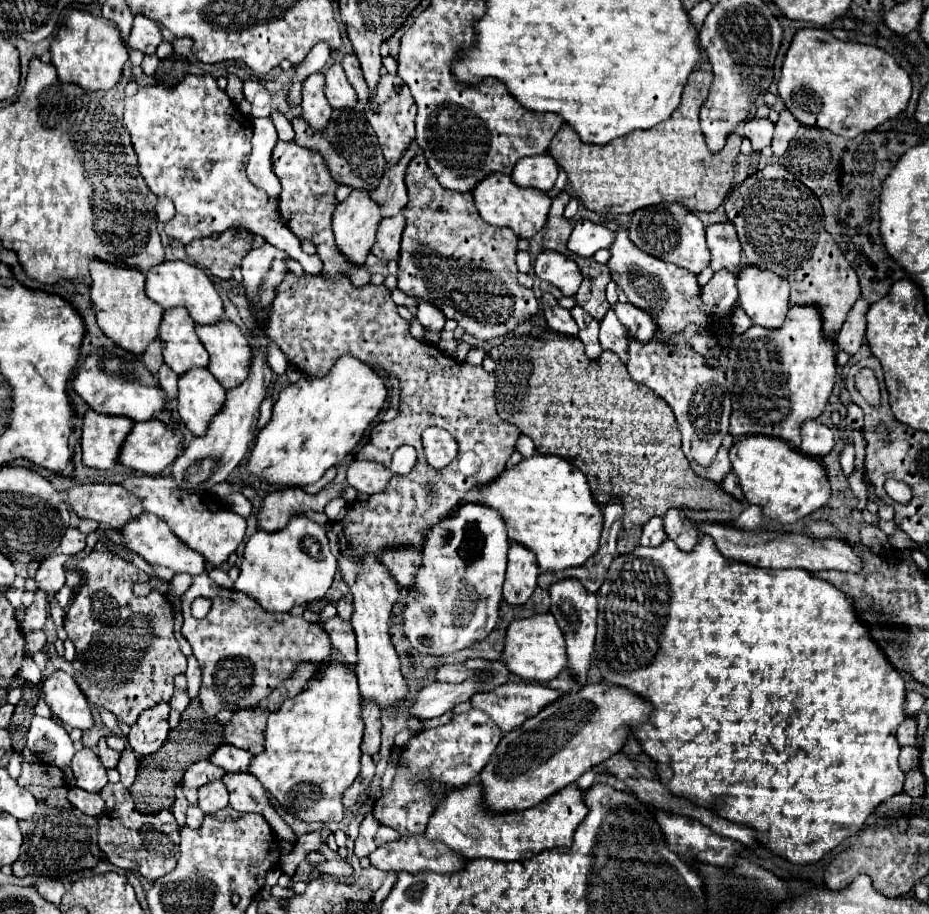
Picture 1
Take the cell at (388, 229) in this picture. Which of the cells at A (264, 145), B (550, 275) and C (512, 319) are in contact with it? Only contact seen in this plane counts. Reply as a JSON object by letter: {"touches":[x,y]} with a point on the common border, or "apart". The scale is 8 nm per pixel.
{"A":"apart","B":"apart","C":{"touches":[401,234]}}

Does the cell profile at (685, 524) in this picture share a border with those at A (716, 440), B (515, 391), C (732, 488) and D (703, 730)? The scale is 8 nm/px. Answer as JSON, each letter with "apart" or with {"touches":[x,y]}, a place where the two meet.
{"A":"apart","B":{"touches":[671,508]},"C":"apart","D":{"touches":[680,548]}}

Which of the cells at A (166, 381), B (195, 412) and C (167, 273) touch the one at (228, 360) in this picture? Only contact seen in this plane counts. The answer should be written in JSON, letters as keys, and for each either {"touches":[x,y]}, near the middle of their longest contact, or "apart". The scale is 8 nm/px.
{"A":"apart","B":{"touches":[216,378]},"C":{"touches":[208,324]}}

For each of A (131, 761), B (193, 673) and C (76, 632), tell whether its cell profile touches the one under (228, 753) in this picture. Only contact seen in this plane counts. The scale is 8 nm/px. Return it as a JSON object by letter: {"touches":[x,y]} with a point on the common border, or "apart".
{"A":"apart","B":"apart","C":"apart"}

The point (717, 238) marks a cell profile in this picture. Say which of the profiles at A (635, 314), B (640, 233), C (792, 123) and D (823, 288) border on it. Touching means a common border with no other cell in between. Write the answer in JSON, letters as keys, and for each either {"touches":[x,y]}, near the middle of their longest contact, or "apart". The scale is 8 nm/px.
{"A":"apart","B":{"touches":[707,246]},"C":"apart","D":{"touches":[739,240]}}

